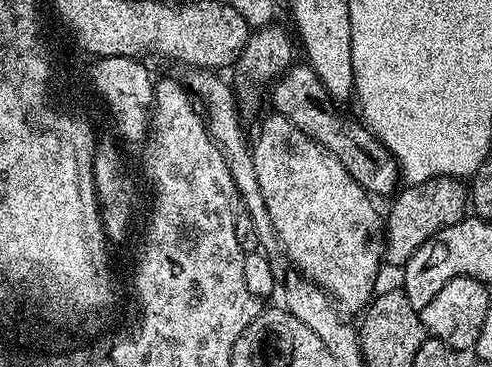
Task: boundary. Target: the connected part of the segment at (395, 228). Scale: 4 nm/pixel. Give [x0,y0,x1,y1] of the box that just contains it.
[384,178,468,268]

